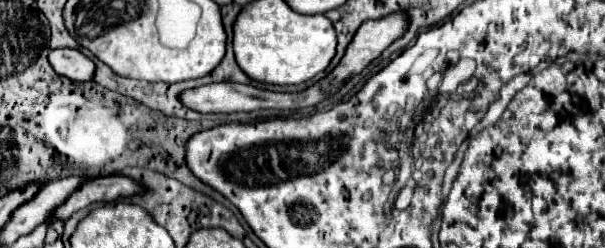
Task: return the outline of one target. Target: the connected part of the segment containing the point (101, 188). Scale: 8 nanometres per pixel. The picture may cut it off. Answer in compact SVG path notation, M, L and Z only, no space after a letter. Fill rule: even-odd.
M103 176L103 178L89 178L63 206L59 206L53 218L69 218L73 212L95 204L95 202L113 202L119 198L129 198L133 194L141 194L145 186L141 182L133 182L127 176Z

